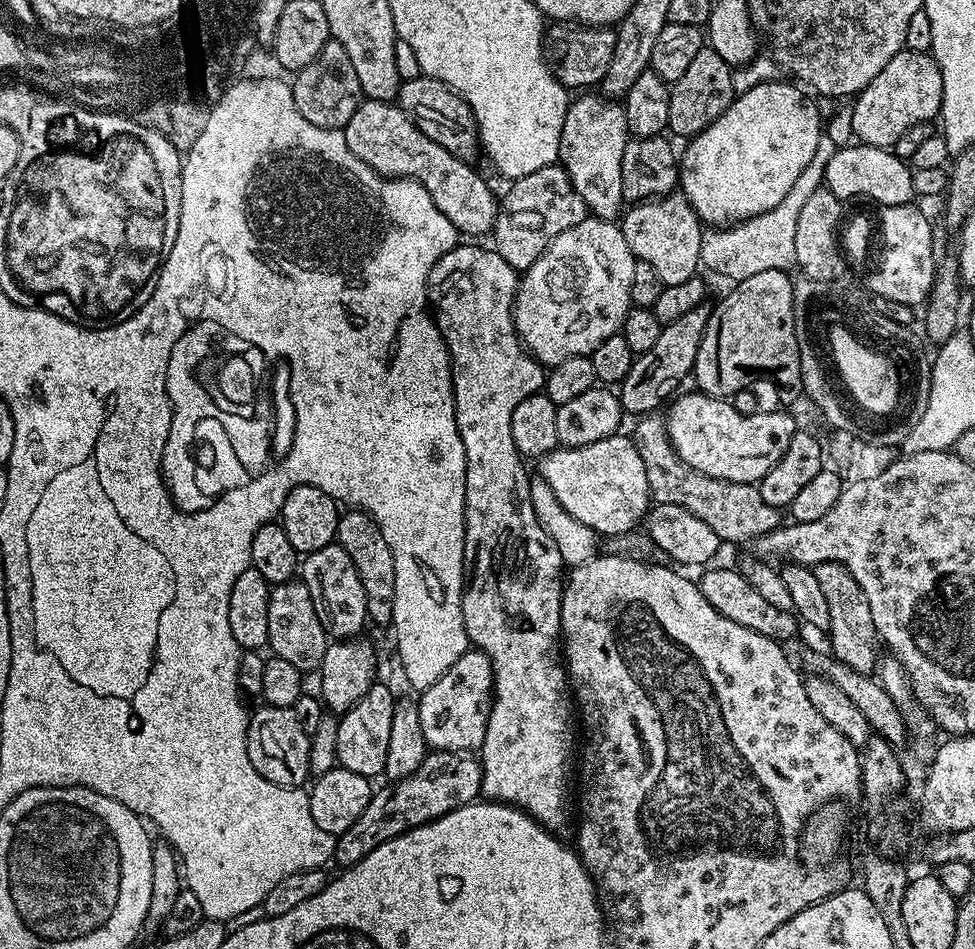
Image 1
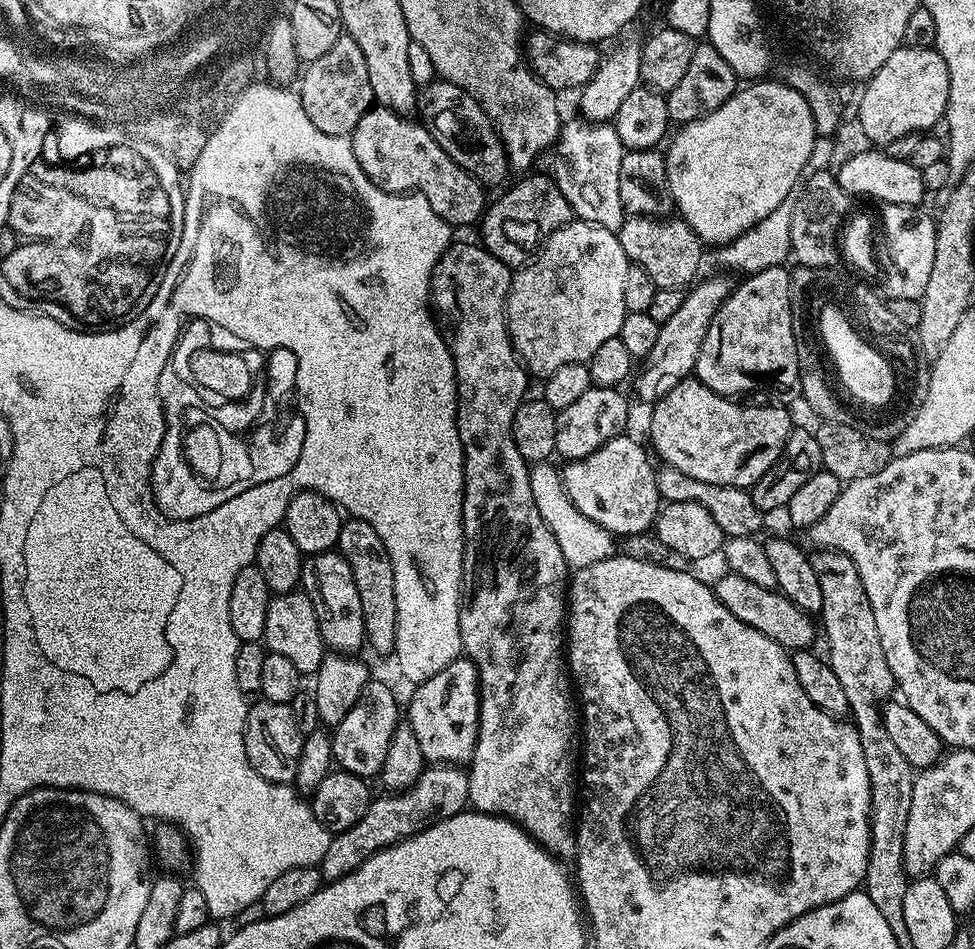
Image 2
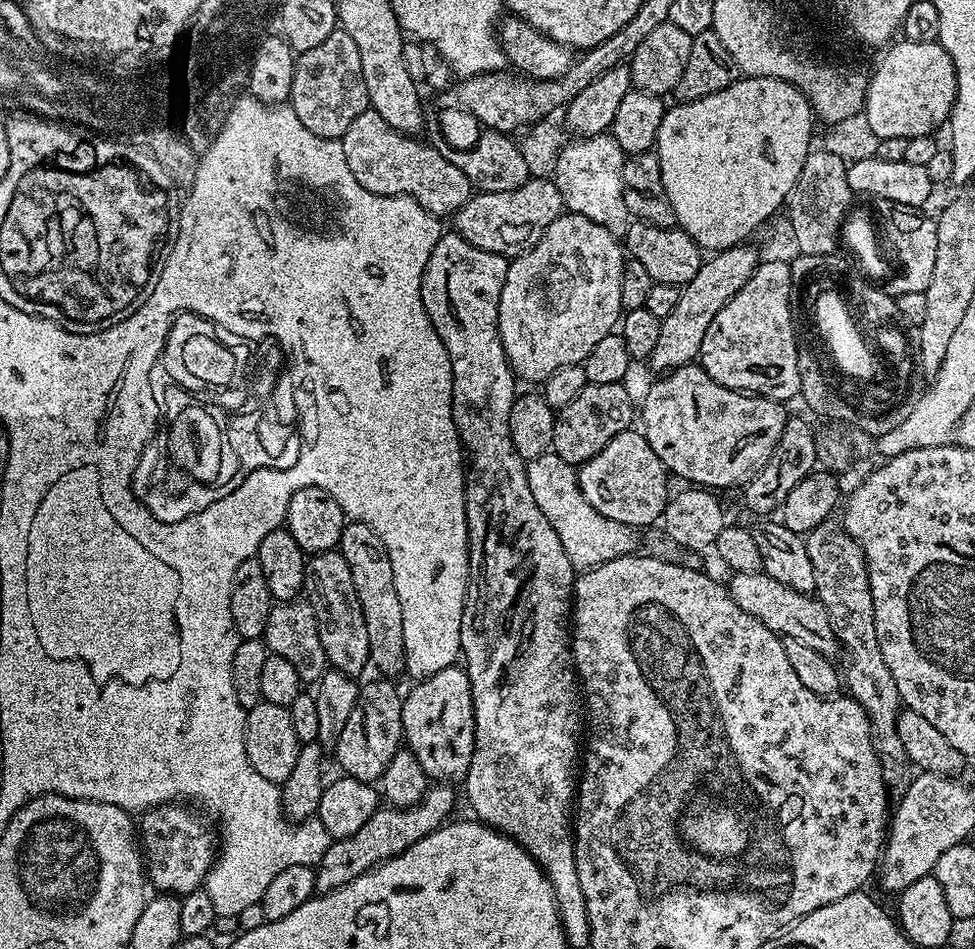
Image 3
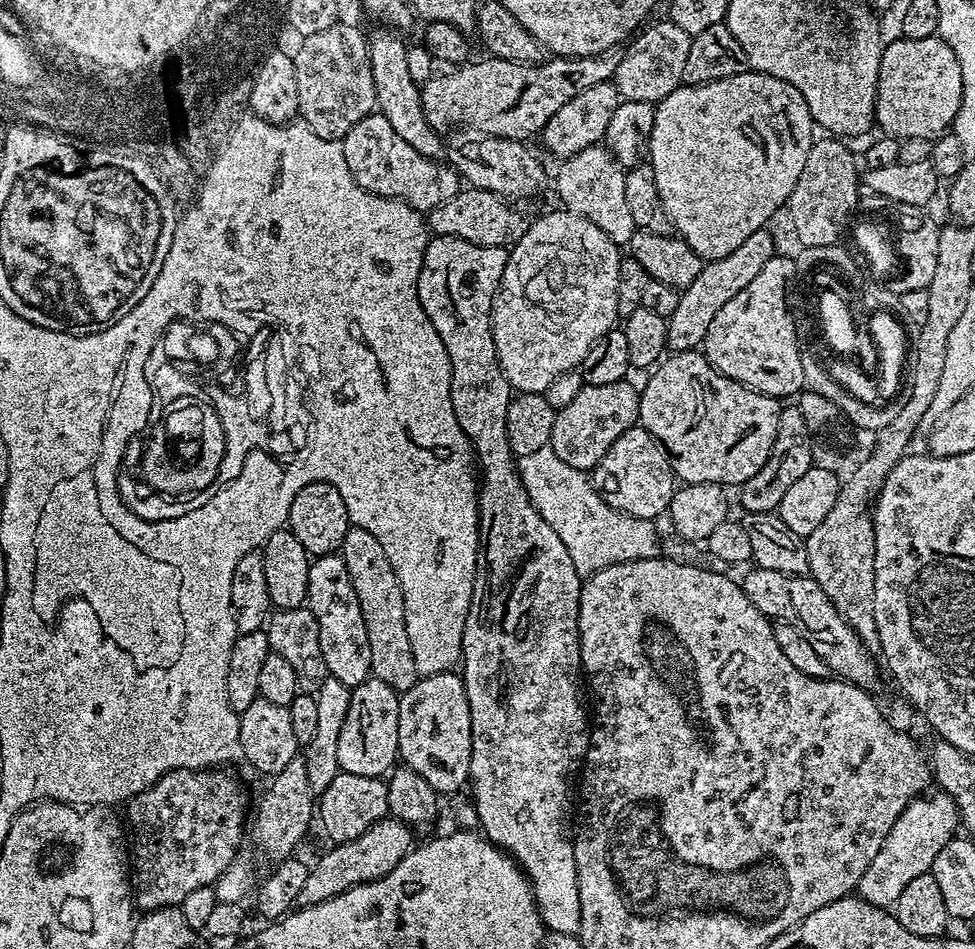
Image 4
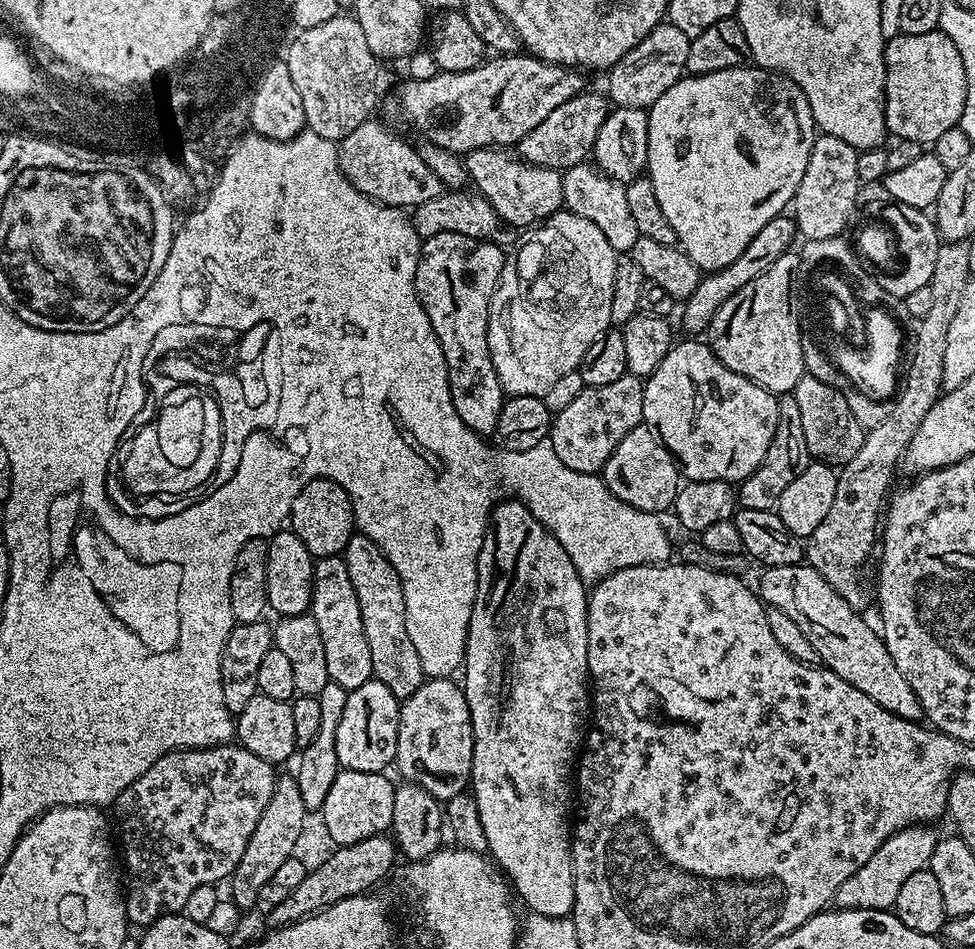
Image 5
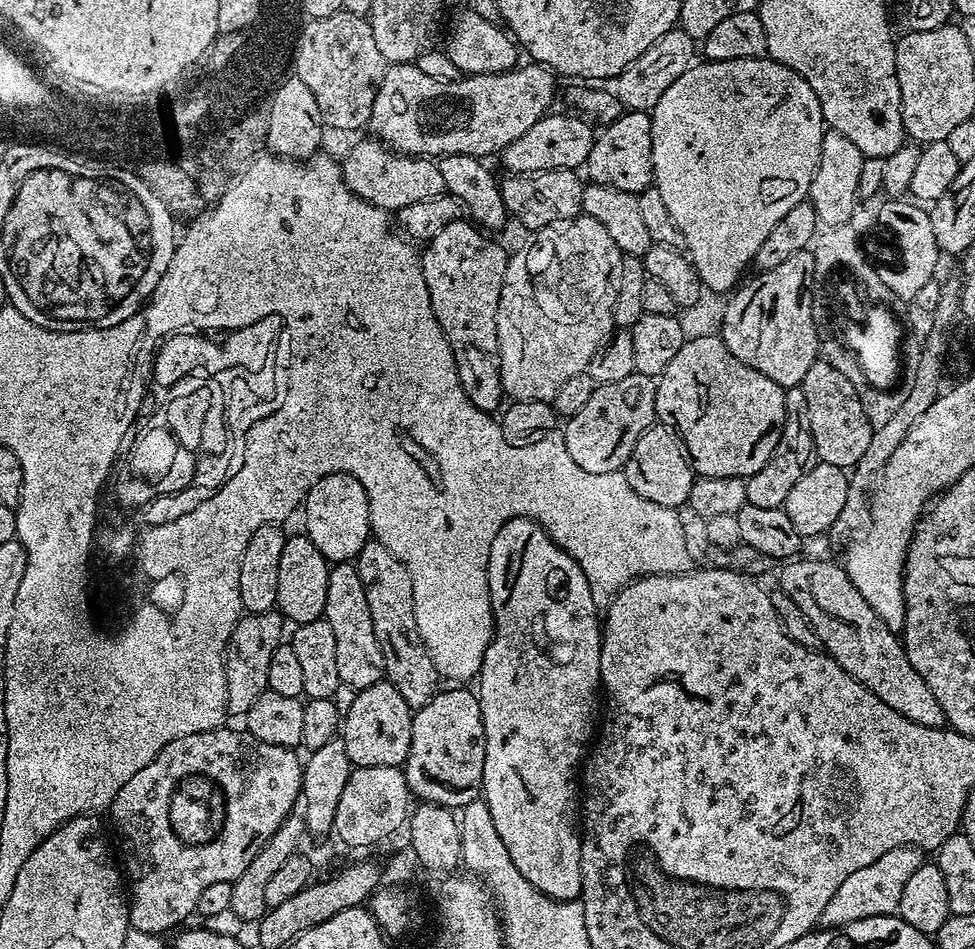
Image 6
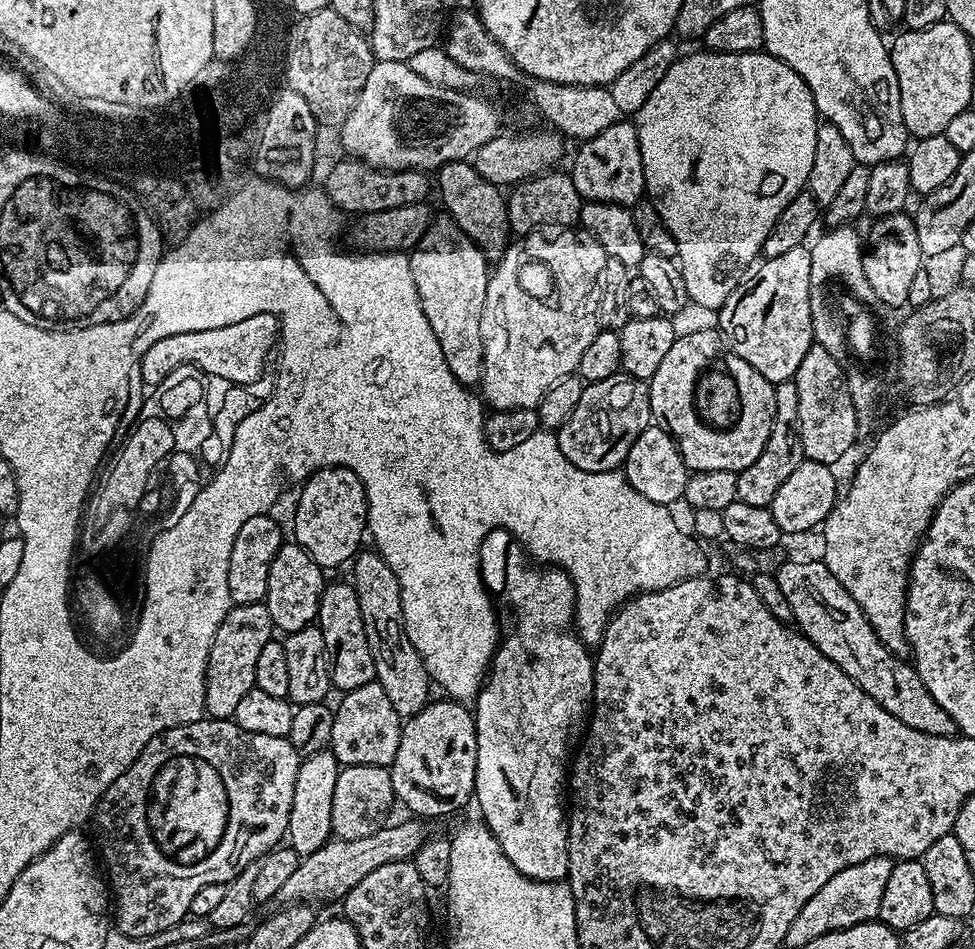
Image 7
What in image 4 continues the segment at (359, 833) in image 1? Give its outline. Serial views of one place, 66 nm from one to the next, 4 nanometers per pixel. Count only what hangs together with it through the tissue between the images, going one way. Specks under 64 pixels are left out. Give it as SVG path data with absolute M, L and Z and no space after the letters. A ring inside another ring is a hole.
M385 818L370 826L365 833L360 834L352 841L333 843L329 852L324 852L309 867L306 874L306 883L298 894L296 904L302 908L309 908L315 904L326 902L346 890L371 880L382 878L406 858L406 854L414 847L414 833L401 820Z

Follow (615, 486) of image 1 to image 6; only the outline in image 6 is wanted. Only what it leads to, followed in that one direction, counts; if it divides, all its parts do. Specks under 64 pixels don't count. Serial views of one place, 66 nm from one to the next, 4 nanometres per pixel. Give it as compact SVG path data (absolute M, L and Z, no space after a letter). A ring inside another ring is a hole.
M649 426L632 445L627 460L622 465L622 475L629 485L642 498L658 502L673 510L687 505L694 473L690 461L677 437L663 426Z

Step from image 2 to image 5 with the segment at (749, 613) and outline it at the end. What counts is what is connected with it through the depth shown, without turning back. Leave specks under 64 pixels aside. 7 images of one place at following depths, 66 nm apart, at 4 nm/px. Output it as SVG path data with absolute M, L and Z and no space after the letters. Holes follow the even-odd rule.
M799 562L765 567L762 572L758 587L760 599L765 605L782 610L786 618L794 618L794 622L798 622L798 630L810 638L810 646L814 646L823 667L850 682L854 690L862 690L866 698L874 698L878 706L904 720L919 721L924 716L918 694L914 694L902 670L894 666L894 658L890 658L890 650L886 650L883 635L875 627L872 629L863 620L864 616L849 606L818 570L807 562Z

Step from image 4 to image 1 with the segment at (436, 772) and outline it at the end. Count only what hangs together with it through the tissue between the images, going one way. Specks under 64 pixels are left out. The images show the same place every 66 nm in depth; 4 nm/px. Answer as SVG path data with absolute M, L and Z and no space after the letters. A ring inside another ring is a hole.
M469 650L434 682L425 692L419 693L418 718L422 718L422 734L429 749L437 752L475 753L484 745L486 726L493 702L492 663L485 652Z

